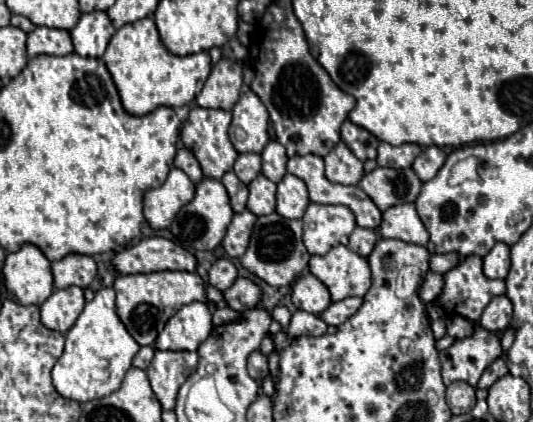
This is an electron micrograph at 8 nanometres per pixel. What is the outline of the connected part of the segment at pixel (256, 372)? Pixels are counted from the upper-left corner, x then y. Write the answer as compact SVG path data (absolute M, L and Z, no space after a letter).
M253 351L247 359L247 371L253 379L263 379L267 373L269 373L269 367L267 367L267 357L259 351Z

